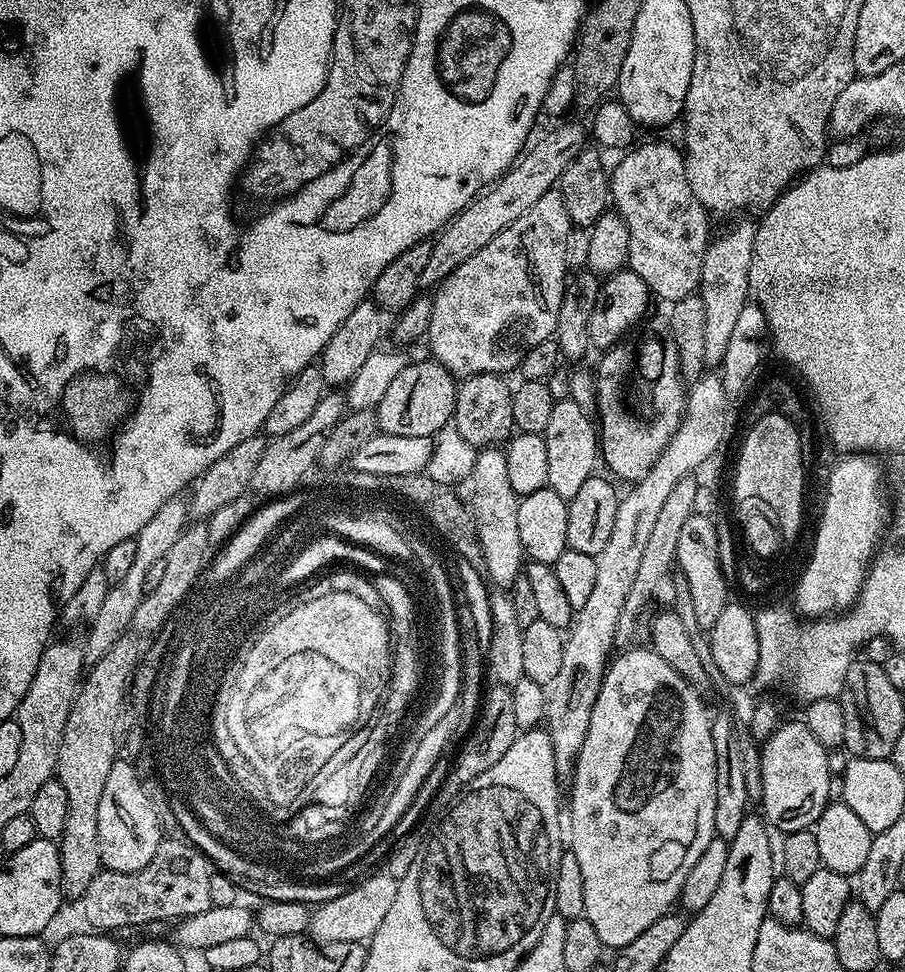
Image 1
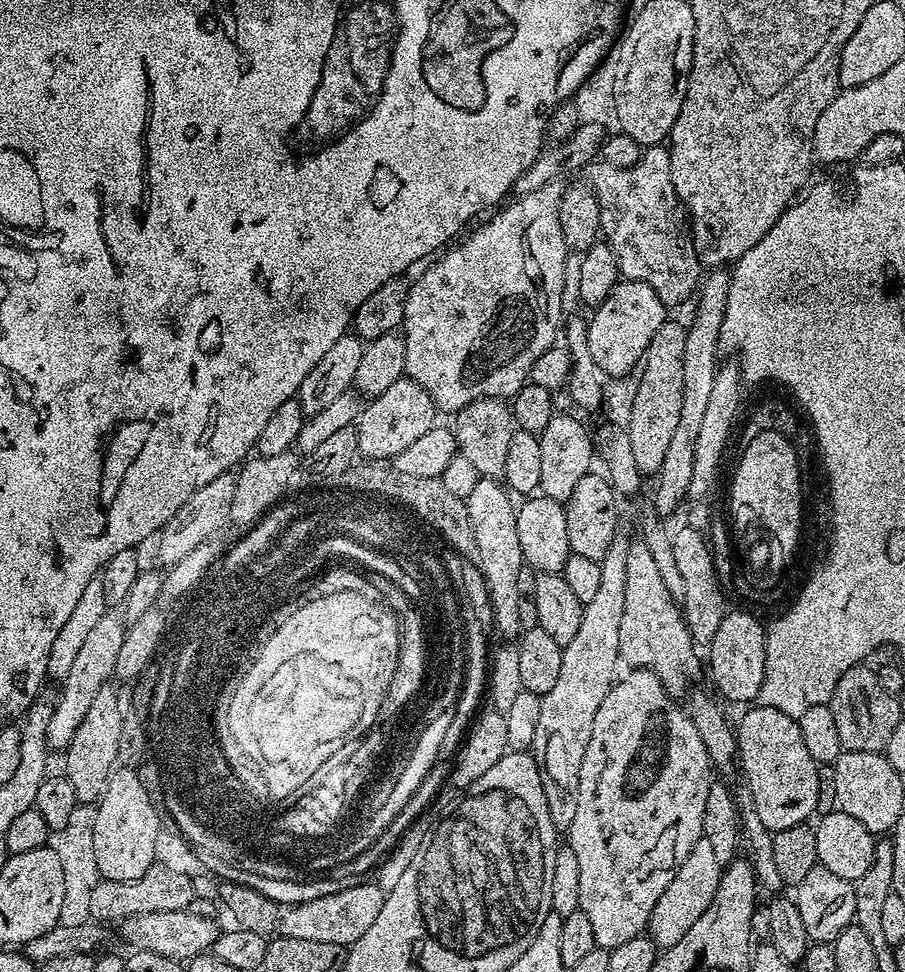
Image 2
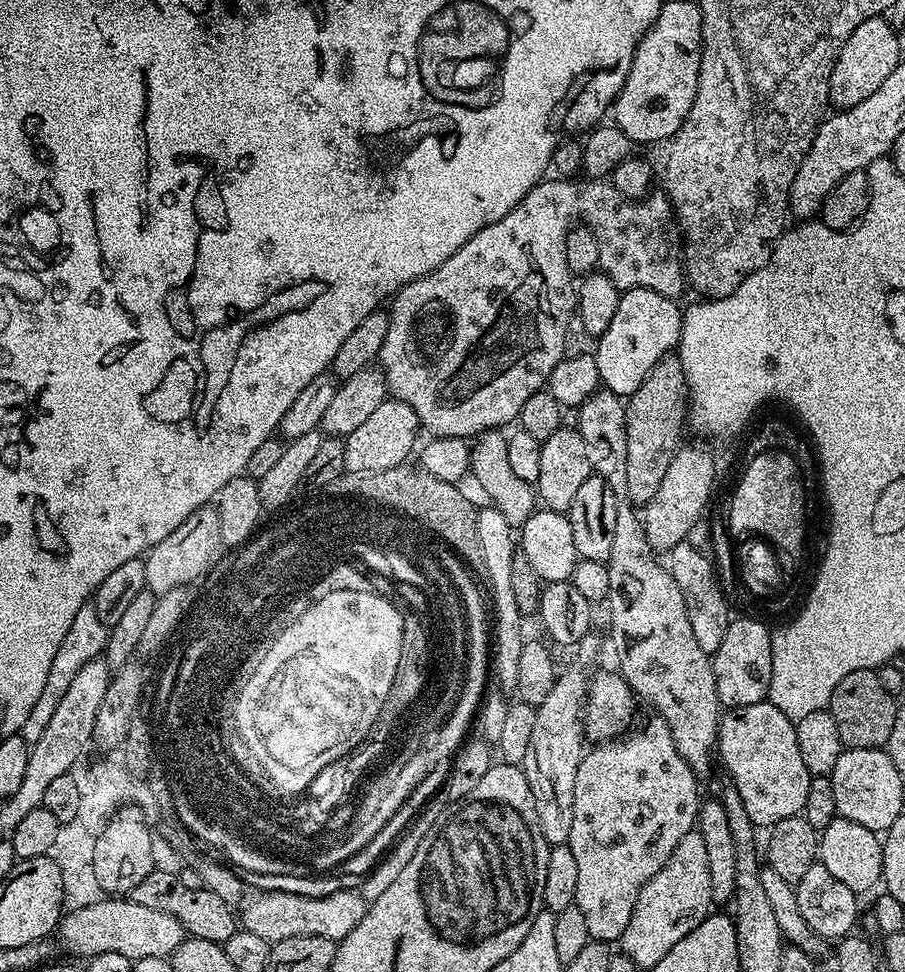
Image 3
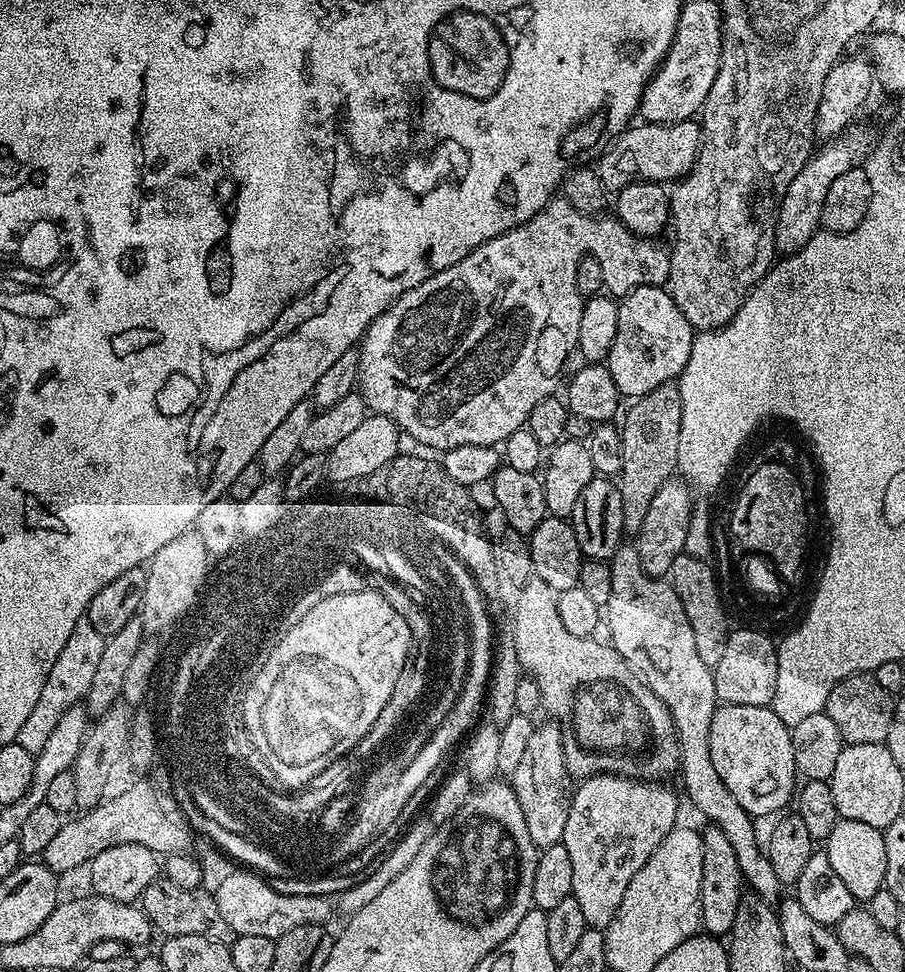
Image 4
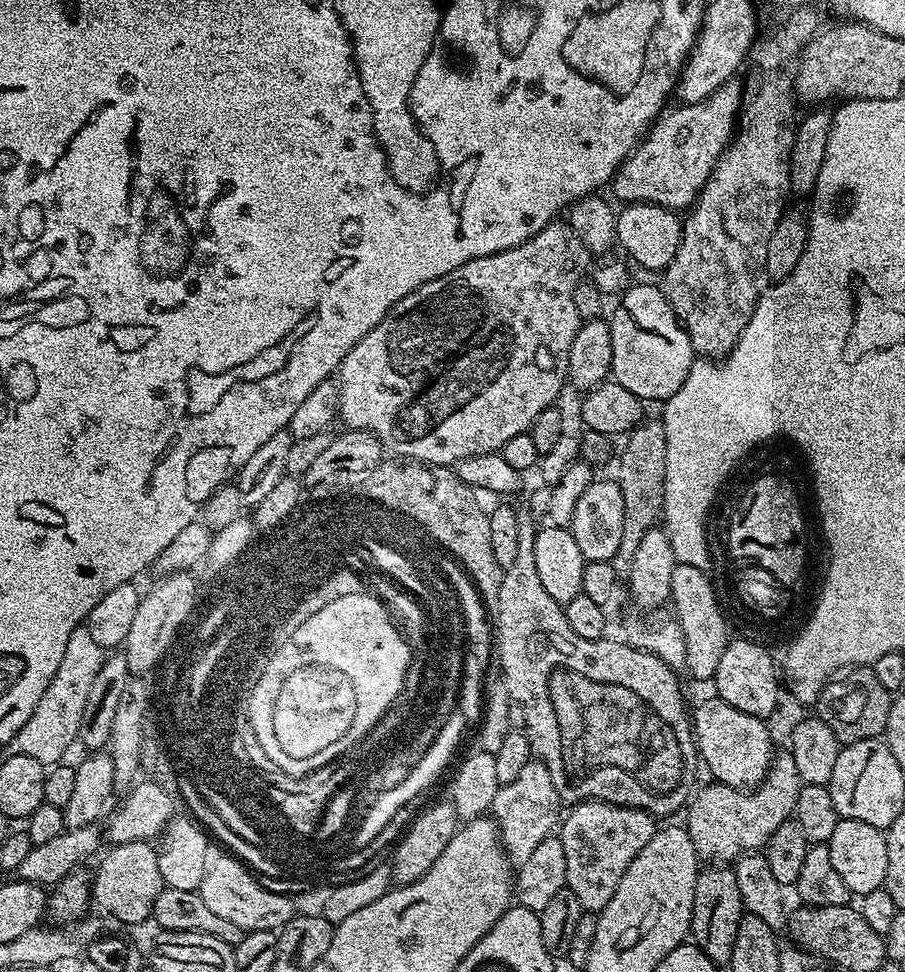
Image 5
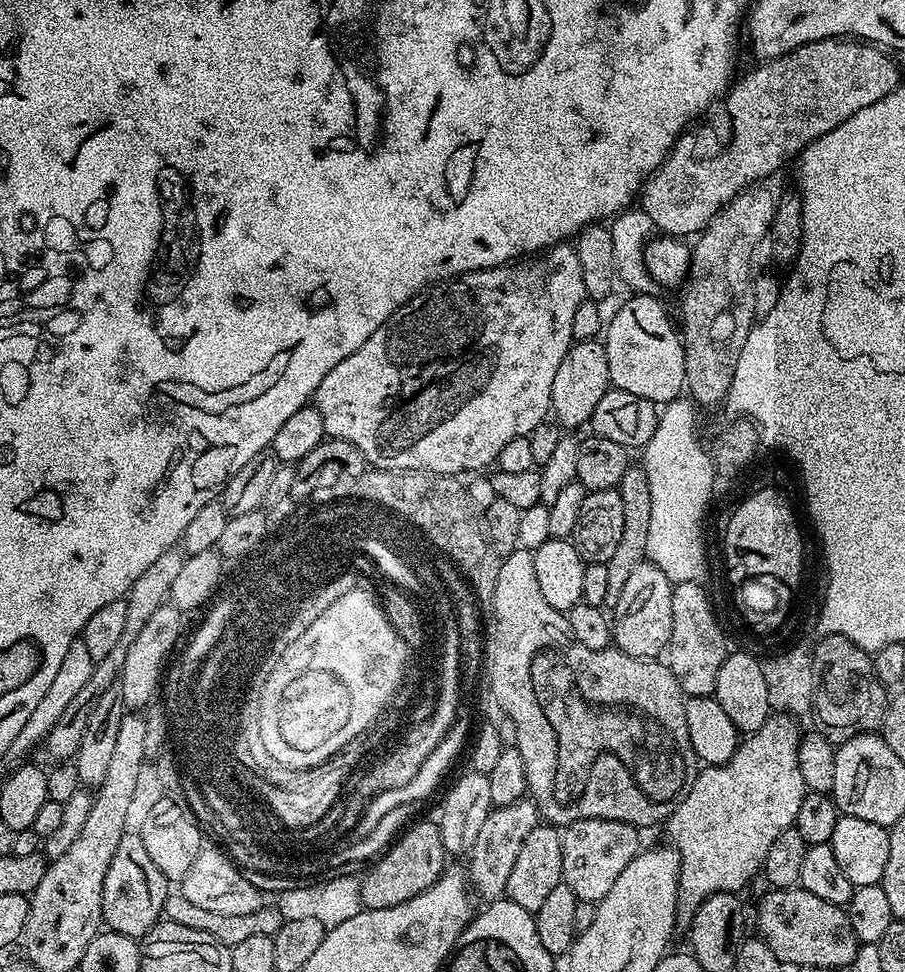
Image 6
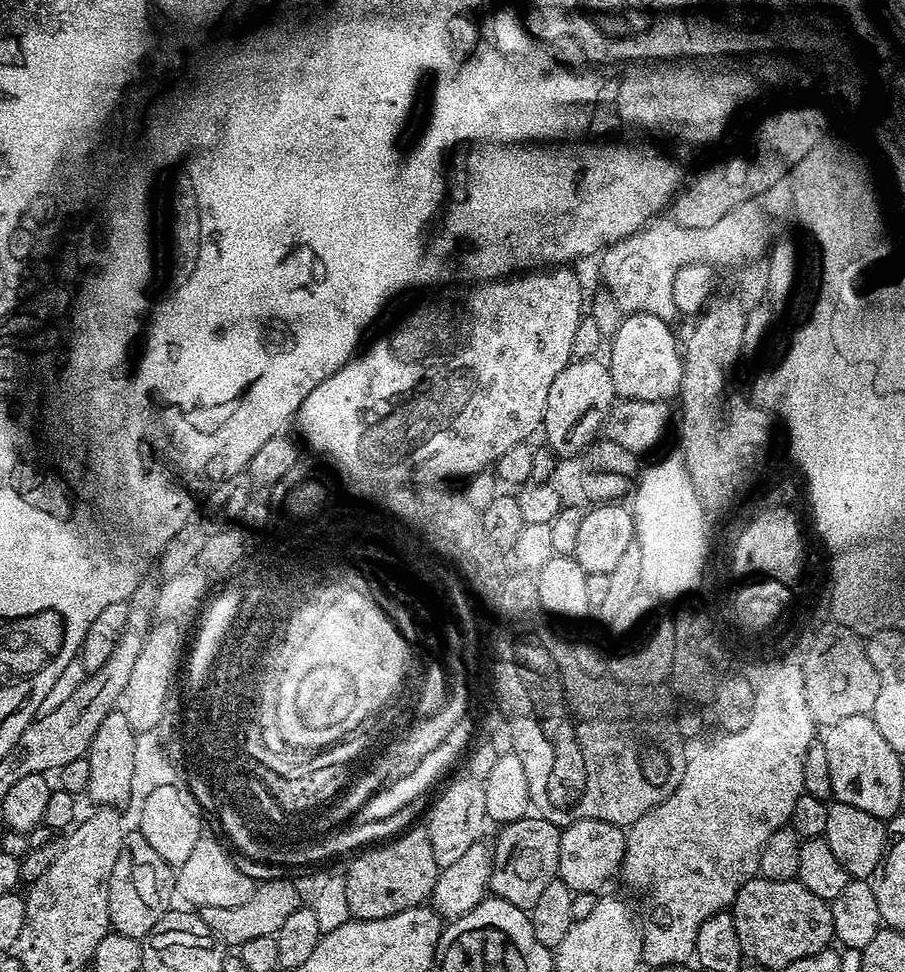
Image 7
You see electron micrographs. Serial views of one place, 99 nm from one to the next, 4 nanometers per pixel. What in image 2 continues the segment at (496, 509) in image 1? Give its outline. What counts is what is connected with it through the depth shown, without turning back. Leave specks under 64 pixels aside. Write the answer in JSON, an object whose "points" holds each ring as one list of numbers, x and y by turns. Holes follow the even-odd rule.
{"points":[[482,478,466,497,470,522,474,526,474,542,478,557,479,575,483,587,488,587,488,604,492,607,492,620,504,636,519,637,520,626,520,571,526,565,522,545,518,542,517,505,512,504,509,489,499,479],[509,496,509,497,508,497]]}

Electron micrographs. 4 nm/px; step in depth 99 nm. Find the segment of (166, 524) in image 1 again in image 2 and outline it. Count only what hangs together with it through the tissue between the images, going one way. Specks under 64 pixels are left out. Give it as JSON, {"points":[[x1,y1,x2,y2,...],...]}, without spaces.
{"points":[[108,610,101,621,95,625,94,630,87,634,81,649,75,655,74,663,70,666,70,672,62,680,64,689,60,692,60,701,55,701,50,716,49,749,67,749,69,742,78,730,78,726,82,726,82,720,89,713,90,706,93,705,94,698,98,695,98,690,102,690,102,686,109,683,116,675,118,653,122,650,126,631,125,617,121,613,120,617,116,612,119,611]]}

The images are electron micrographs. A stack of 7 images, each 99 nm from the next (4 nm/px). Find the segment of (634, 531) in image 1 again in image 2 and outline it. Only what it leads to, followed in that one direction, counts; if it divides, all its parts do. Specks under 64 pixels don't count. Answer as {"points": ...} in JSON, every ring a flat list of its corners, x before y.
{"points":[[617,534,614,542,610,542,610,550,606,550,604,559,600,561,602,579,596,597,584,604,582,626,578,626,578,634,574,634,569,644,563,645,562,670,558,673,558,682,554,682,554,687,540,698,542,711,538,717,538,726,530,751,535,756,536,764,542,774,542,790,546,790,546,806,550,806,550,822,554,822,557,830,566,830,570,822,574,822,574,813,578,810,578,774,582,770,582,757,586,755,586,746,590,746,590,734,594,734,594,714,598,714,598,706,602,706,602,698,606,698,618,676,616,664,621,663,619,631,622,612,625,609,626,558,629,543,629,537,624,537,624,534]]}

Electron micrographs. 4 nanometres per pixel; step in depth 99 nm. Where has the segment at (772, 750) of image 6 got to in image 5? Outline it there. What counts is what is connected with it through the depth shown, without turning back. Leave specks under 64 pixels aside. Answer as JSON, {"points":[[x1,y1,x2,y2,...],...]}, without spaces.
{"points":[[788,750,773,759,768,775,757,788,745,790,708,782,704,789,701,787,691,797,686,808,686,829,699,859,704,862,732,862,745,853,763,849,770,834,774,834,774,830,778,830,778,826,795,813,801,787,798,766,794,766,794,758]]}

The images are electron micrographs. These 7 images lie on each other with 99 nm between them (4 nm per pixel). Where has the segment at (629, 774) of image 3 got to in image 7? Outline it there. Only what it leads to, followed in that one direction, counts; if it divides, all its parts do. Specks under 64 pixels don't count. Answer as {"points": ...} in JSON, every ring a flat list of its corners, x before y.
{"points":[[587,820,578,824,572,824,560,833,560,845,558,846,558,879,571,890,573,894,578,892,599,893,612,879,617,879,624,862,624,842,626,832,623,827,615,824,600,823,597,820]]}

